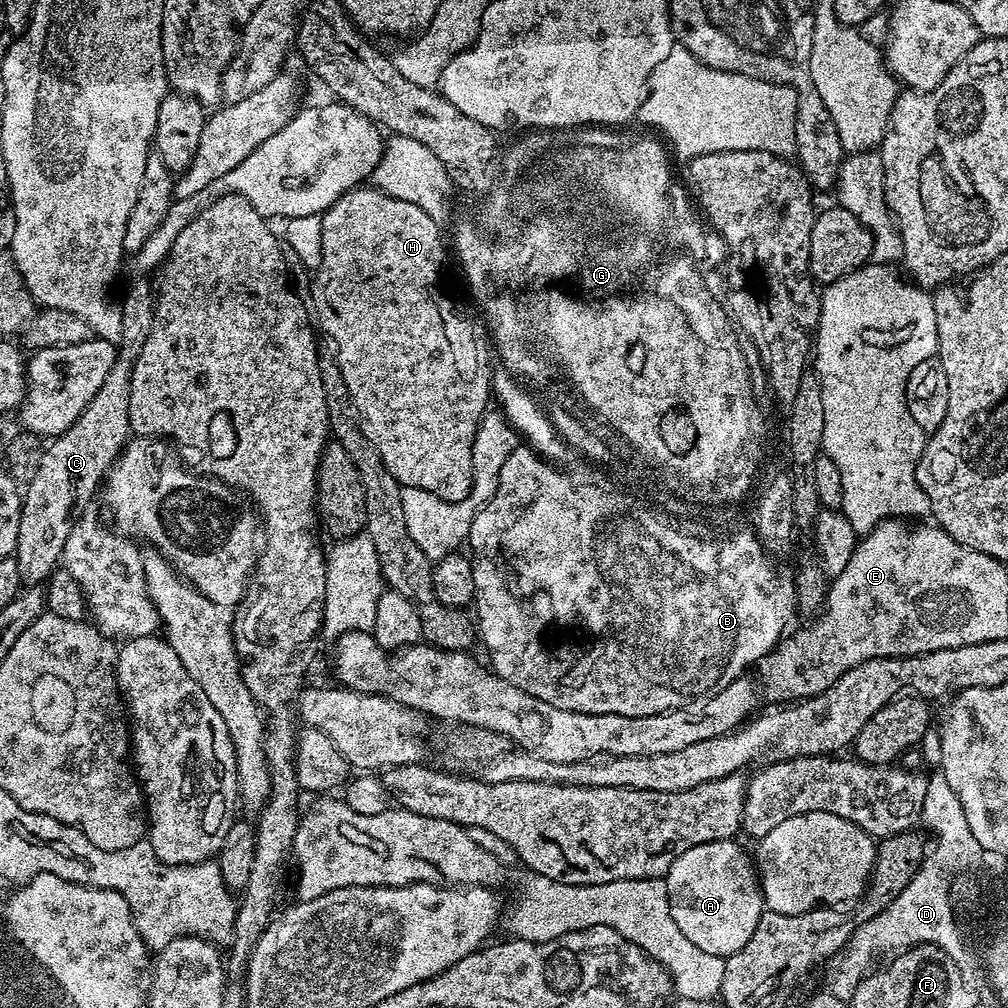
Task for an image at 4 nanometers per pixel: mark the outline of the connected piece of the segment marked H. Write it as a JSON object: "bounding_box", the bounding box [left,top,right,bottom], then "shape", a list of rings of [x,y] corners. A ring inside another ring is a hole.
{"bounding_box":[312,186,493,500],"shape":[[[357,186],[338,202],[331,204],[320,216],[322,230],[321,262],[314,270],[316,276],[312,280],[312,304],[314,320],[320,323],[322,331],[328,335],[333,344],[334,355],[338,366],[342,370],[342,378],[346,382],[346,390],[350,390],[350,398],[356,407],[356,414],[360,417],[360,429],[370,438],[370,442],[378,450],[386,470],[394,474],[394,478],[404,488],[426,490],[443,500],[452,500],[452,487],[460,488],[460,496],[468,496],[472,489],[472,451],[474,438],[485,412],[489,411],[492,393],[493,369],[488,368],[488,352],[476,333],[476,328],[460,313],[460,308],[440,289],[440,263],[444,260],[444,244],[440,241],[441,225],[426,210],[414,206],[414,202],[402,202],[402,198],[387,196],[374,186]]]}

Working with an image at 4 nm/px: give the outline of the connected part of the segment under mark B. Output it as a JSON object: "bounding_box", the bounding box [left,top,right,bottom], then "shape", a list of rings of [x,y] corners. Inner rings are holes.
{"bounding_box":[466,446,798,718],"shape":[[[518,446],[510,454],[510,458],[506,458],[506,466],[502,466],[502,474],[498,478],[498,490],[494,490],[494,494],[490,498],[490,502],[486,502],[486,506],[482,506],[480,513],[474,518],[474,522],[468,531],[468,538],[466,541],[467,547],[472,547],[470,551],[470,559],[472,562],[472,569],[474,570],[474,590],[476,591],[476,599],[474,601],[474,609],[476,608],[476,616],[474,612],[474,620],[478,625],[478,636],[484,644],[488,647],[488,656],[490,667],[493,672],[502,674],[504,679],[509,680],[514,686],[519,688],[527,688],[529,690],[535,689],[537,684],[539,695],[543,696],[546,702],[550,702],[550,706],[558,706],[562,710],[570,710],[571,712],[590,712],[593,711],[595,700],[604,700],[602,704],[602,711],[606,714],[626,714],[630,718],[638,718],[646,714],[662,714],[669,712],[675,708],[681,708],[687,704],[691,704],[694,700],[707,697],[709,694],[717,691],[719,688],[730,686],[730,682],[734,682],[738,676],[745,675],[747,664],[755,665],[757,662],[764,659],[777,644],[780,643],[782,637],[789,631],[788,623],[792,620],[792,615],[797,615],[798,609],[796,607],[796,581],[793,573],[779,572],[774,565],[771,564],[769,553],[766,552],[760,541],[757,540],[755,531],[750,530],[746,536],[740,536],[740,540],[732,540],[732,544],[720,544],[720,548],[716,548],[716,543],[712,538],[708,539],[705,544],[696,544],[696,540],[684,540],[684,536],[676,536],[676,528],[668,532],[668,528],[664,528],[664,524],[660,521],[664,518],[663,515],[648,516],[648,512],[640,512],[640,508],[632,508],[632,504],[628,504],[631,495],[625,494],[623,491],[618,492],[612,496],[604,496],[602,489],[583,487],[574,479],[567,471],[561,470],[554,463],[549,463],[529,446]],[[532,672],[540,672],[540,677],[535,680],[532,677]]]}

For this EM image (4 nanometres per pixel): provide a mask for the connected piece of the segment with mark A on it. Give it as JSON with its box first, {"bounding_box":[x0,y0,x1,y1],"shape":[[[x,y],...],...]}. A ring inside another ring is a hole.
{"bounding_box":[664,839,764,959],"shape":[[[733,839],[715,840],[694,846],[674,860],[664,877],[671,917],[674,918],[678,930],[681,930],[698,949],[724,959],[733,956],[750,940],[757,929],[758,918],[764,911],[759,873],[755,869],[751,855],[747,855],[736,843]]]}

